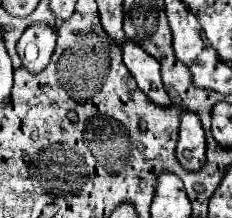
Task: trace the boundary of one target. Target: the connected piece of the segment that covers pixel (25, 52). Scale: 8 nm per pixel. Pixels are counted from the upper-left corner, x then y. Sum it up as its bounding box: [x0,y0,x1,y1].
[18,23,56,73]

